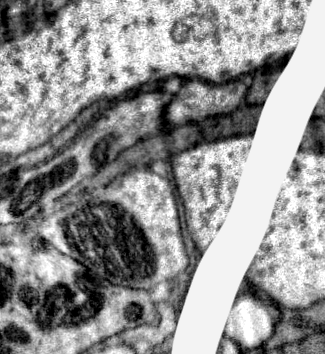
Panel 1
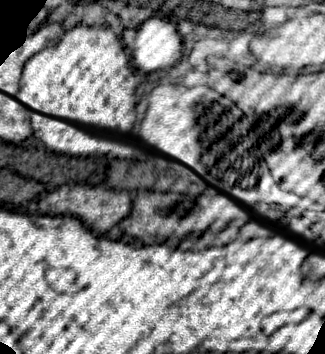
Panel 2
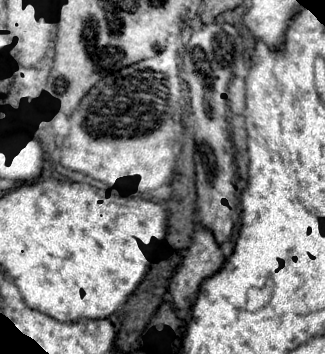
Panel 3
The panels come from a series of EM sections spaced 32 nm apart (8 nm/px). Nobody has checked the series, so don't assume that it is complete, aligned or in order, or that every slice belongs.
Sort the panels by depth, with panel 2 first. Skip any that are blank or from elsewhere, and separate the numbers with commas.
2, 3, 1

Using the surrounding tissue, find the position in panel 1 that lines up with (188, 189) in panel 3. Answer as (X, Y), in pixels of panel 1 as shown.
(141, 148)

